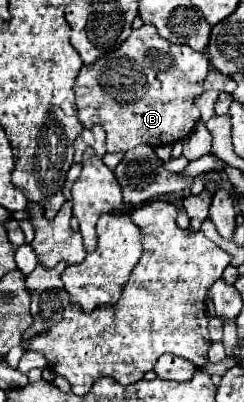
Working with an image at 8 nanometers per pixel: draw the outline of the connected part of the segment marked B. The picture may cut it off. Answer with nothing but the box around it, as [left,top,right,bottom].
[77,25,209,153]

